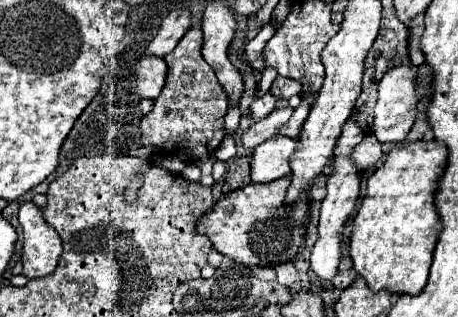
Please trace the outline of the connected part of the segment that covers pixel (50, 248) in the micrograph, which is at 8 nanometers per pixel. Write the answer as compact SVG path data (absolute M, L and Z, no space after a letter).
M23 203L19 209L19 223L23 227L23 275L27 279L41 279L55 271L63 253L61 237L43 219L43 213L33 203Z

